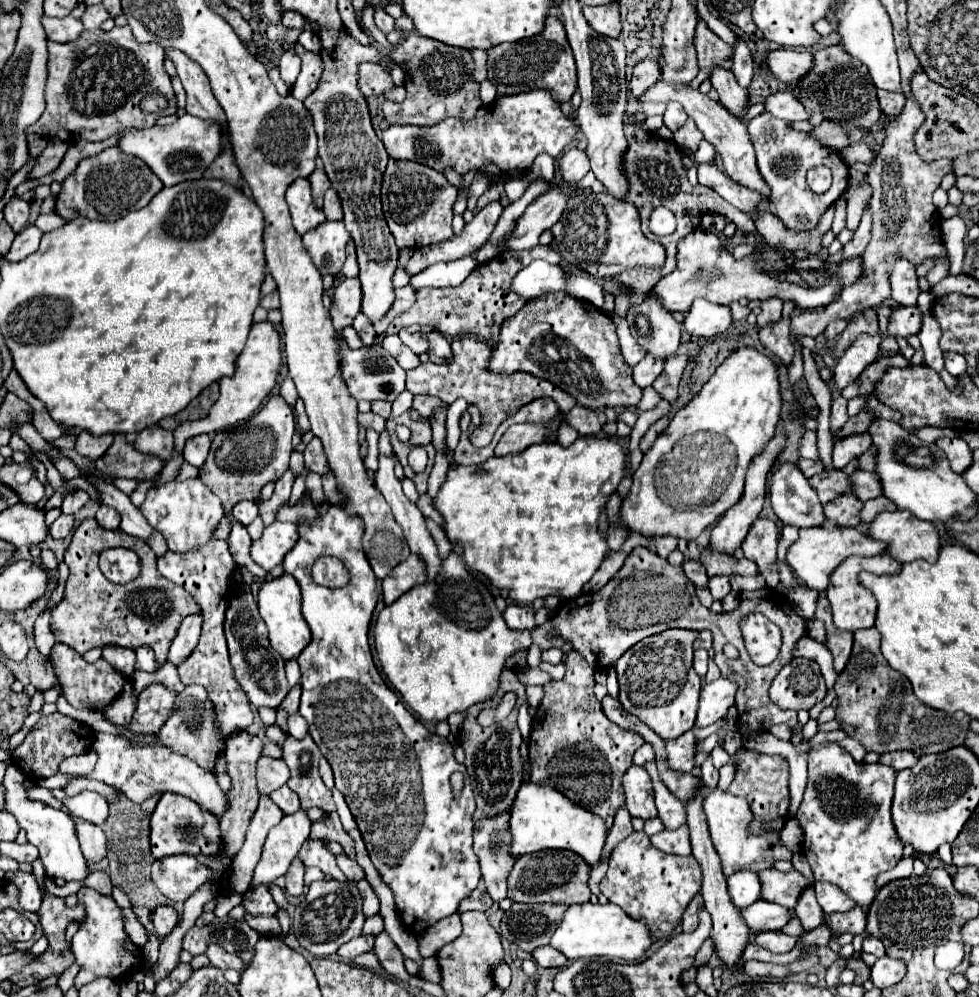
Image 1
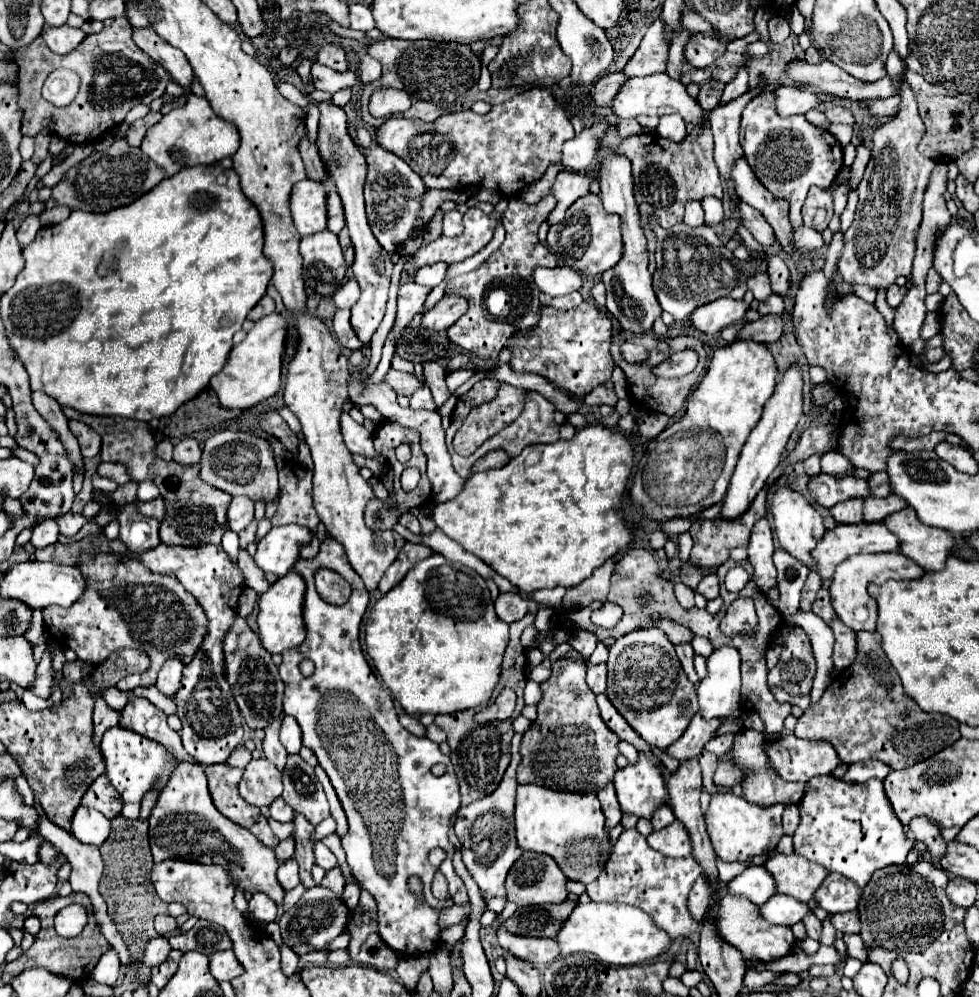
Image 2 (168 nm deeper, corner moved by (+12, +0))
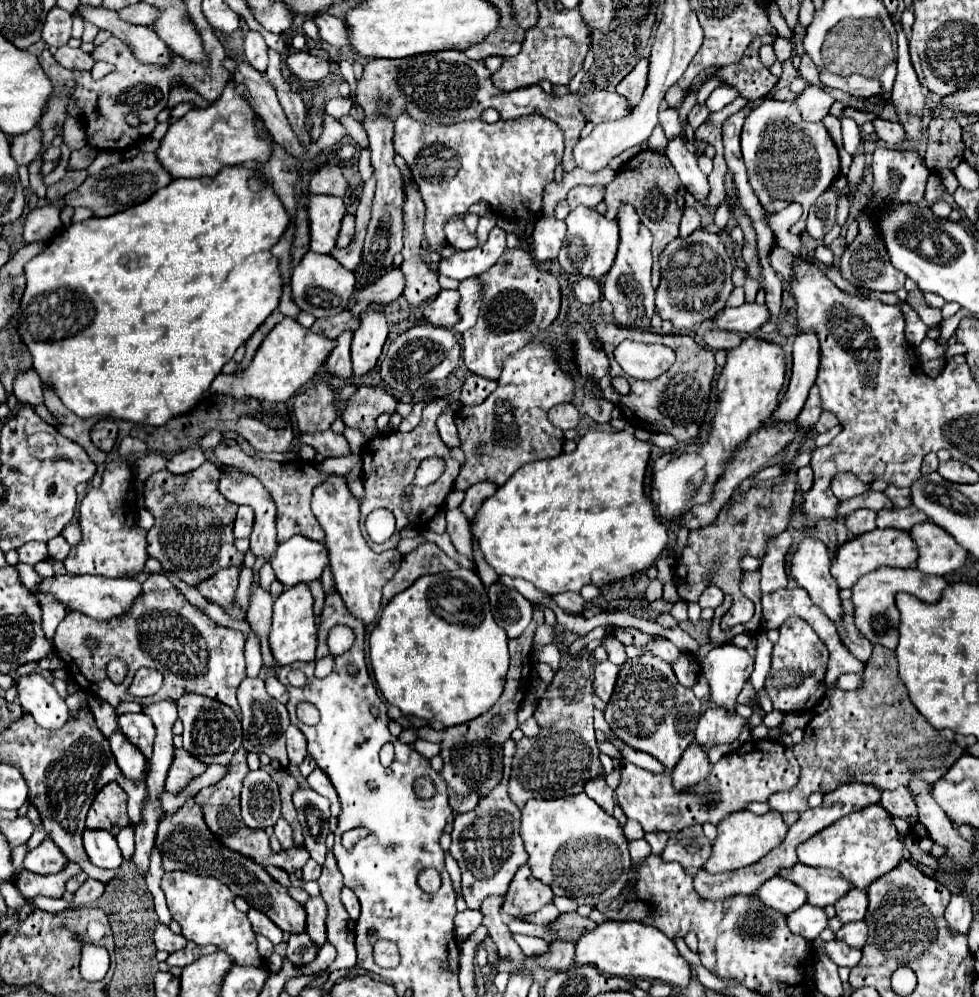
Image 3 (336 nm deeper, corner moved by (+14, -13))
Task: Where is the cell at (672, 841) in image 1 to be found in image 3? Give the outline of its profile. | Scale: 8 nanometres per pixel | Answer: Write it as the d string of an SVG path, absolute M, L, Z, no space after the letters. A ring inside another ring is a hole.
M690 826L688 830L670 834L668 844L662 852L662 858L668 862L678 862L684 868L696 866L702 868L710 856L712 842L704 836L702 826Z

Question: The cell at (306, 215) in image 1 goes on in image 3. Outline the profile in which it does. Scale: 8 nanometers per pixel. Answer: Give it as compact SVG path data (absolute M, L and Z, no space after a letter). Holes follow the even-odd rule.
M310 196L310 250L318 254L330 254L336 246L340 222L346 214L342 198L336 196Z

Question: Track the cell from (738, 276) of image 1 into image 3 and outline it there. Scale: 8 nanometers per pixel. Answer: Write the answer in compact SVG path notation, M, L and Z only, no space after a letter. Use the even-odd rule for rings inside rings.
M696 230L688 238L672 240L660 254L660 266L662 282L656 288L656 312L662 320L670 320L676 330L692 328L698 322L714 318L734 288L730 280L730 258L718 234Z

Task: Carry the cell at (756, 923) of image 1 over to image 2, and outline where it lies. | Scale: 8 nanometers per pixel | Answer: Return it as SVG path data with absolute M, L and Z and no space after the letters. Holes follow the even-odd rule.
M772 895L764 905L760 905L760 917L772 925L794 925L802 921L808 913L808 905L794 901L794 897Z

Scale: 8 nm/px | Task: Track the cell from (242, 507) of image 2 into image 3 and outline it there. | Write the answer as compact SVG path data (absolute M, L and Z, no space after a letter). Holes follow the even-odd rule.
M240 506L234 522L234 536L248 538L252 532L252 526L254 526L254 510L250 506Z

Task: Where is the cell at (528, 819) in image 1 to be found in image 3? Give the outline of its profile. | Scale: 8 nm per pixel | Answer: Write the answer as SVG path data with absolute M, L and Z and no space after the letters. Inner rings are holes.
M584 792L576 796L566 796L558 800L528 800L522 808L522 826L520 834L526 844L526 852L530 854L528 866L532 874L542 880L544 884L552 886L556 896L572 898L578 906L590 904L596 906L598 902L610 900L618 896L630 880L630 854L628 854L628 840L620 822L606 814L592 798Z

